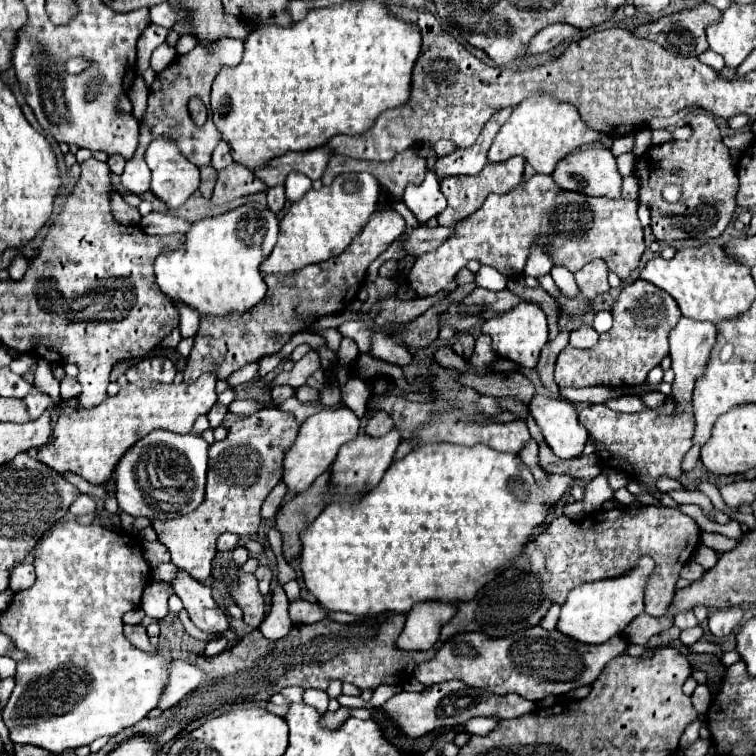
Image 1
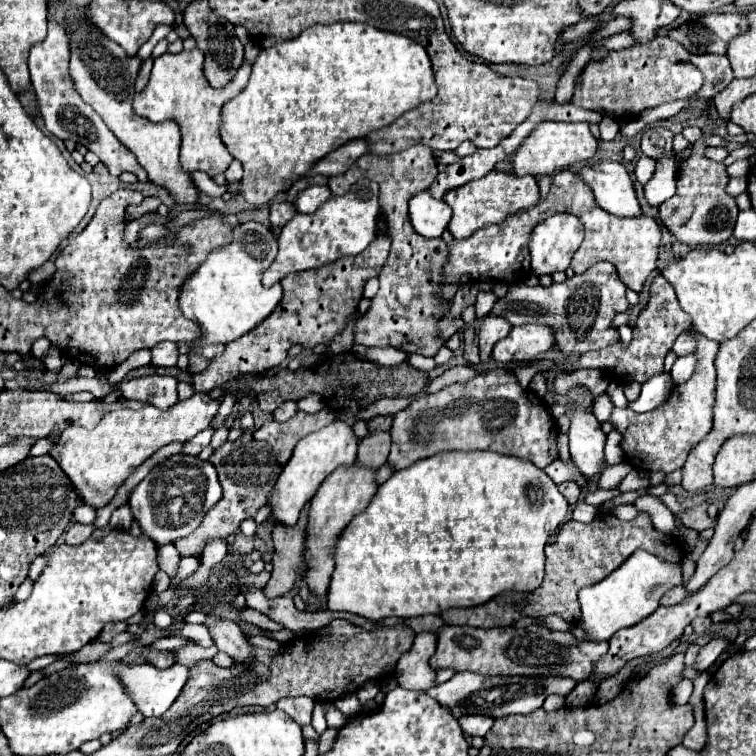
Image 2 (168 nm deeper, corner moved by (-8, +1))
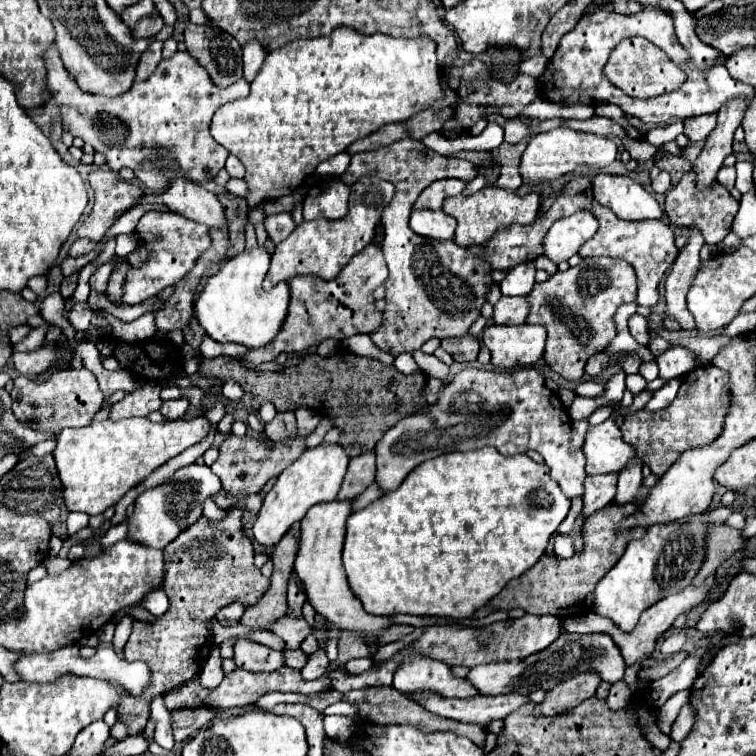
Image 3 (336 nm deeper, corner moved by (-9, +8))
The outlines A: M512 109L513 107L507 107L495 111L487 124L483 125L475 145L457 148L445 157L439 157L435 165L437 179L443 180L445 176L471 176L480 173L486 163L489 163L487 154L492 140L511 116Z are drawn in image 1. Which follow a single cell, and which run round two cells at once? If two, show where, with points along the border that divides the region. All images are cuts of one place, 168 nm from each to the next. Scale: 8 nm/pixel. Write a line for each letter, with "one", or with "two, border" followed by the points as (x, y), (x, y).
A: one

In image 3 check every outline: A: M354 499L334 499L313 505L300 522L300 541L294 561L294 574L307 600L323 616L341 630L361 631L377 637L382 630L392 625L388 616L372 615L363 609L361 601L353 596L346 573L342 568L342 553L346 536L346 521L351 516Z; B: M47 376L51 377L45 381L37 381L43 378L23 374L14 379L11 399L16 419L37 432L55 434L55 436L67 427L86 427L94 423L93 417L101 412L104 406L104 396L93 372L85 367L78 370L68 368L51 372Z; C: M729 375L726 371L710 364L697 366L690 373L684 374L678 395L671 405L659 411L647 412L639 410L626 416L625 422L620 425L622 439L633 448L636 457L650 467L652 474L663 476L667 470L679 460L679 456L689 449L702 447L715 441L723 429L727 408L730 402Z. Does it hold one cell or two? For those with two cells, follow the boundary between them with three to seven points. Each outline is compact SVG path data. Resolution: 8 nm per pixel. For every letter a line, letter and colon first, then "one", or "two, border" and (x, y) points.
A: one
B: one
C: one

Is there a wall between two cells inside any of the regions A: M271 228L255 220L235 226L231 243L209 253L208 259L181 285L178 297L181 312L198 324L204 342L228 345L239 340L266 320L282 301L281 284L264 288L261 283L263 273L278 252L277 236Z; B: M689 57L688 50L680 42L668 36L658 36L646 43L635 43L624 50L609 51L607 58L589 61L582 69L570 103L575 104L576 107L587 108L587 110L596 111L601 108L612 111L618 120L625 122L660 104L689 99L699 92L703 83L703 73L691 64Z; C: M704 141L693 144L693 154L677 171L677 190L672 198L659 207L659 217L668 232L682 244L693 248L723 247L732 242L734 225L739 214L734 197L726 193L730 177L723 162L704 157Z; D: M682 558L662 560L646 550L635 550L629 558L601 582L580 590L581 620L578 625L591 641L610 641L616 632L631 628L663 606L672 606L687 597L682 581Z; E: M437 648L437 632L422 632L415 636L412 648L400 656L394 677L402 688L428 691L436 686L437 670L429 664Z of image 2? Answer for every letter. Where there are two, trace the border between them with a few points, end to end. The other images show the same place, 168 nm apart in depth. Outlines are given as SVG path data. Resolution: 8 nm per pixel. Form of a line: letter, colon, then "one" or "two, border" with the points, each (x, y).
A: one
B: one
C: one
D: two, border (682, 585), (669, 588), (660, 598), (661, 604)
E: one

